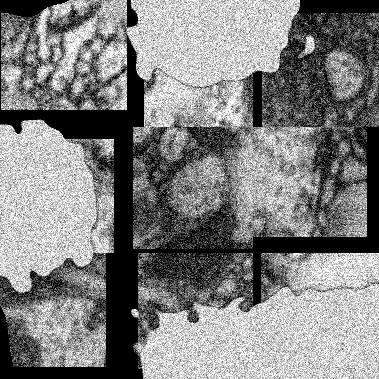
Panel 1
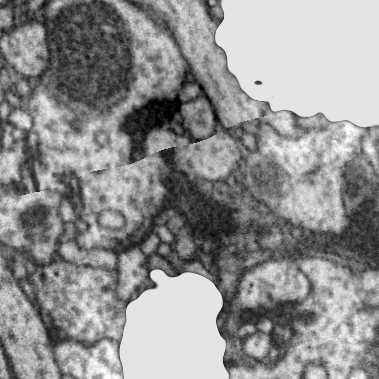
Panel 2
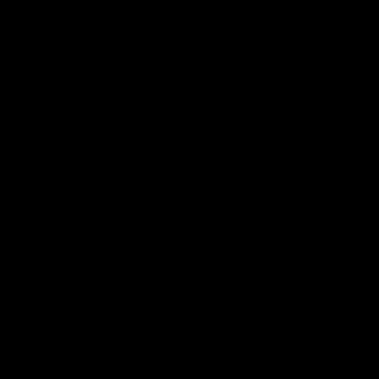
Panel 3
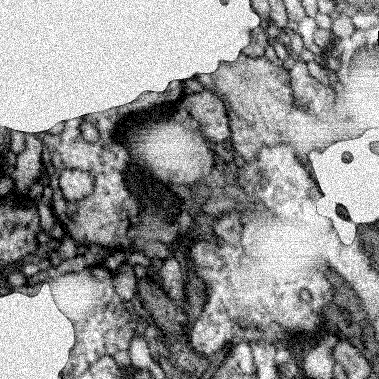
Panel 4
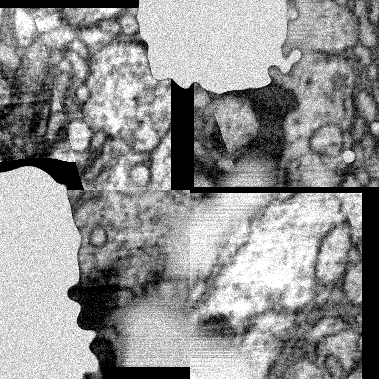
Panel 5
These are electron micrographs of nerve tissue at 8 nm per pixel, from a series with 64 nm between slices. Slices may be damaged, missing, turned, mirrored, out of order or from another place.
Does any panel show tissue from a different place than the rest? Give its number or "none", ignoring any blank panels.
none

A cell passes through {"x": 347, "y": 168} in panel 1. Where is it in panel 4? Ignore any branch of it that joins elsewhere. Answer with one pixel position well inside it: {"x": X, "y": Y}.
{"x": 26, "y": 172}

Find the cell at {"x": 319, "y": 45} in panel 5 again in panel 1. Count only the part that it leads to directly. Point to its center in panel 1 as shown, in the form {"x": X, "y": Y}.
{"x": 346, "y": 74}

